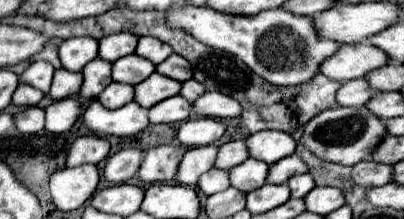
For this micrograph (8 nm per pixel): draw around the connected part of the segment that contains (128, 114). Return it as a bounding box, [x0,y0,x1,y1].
[82,99,148,137]

